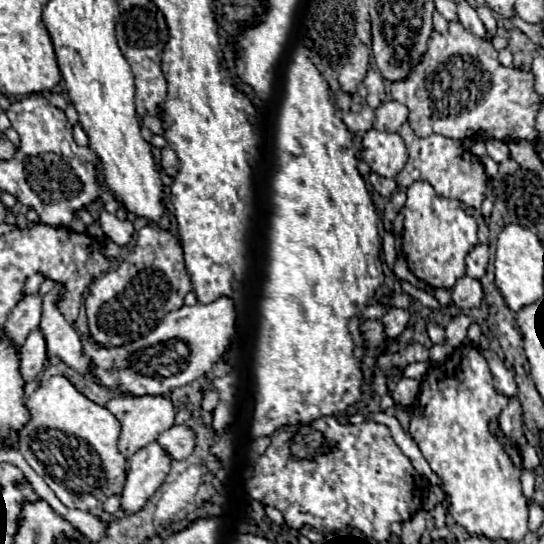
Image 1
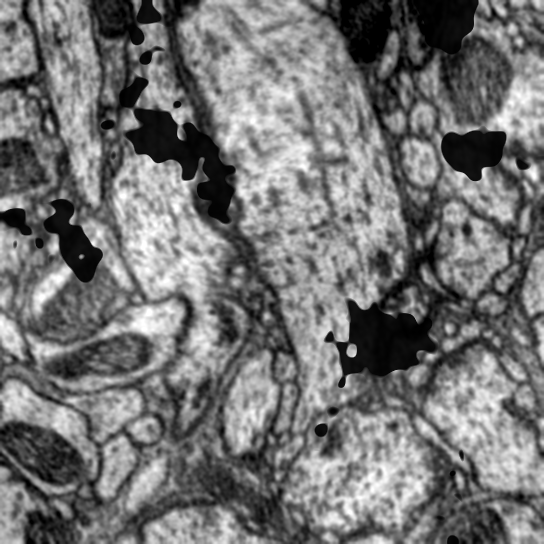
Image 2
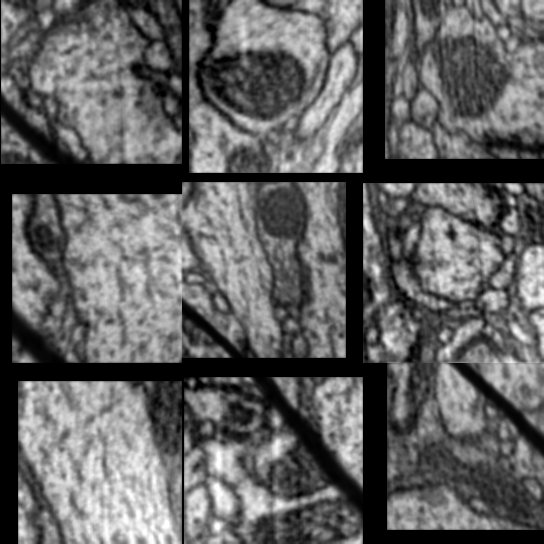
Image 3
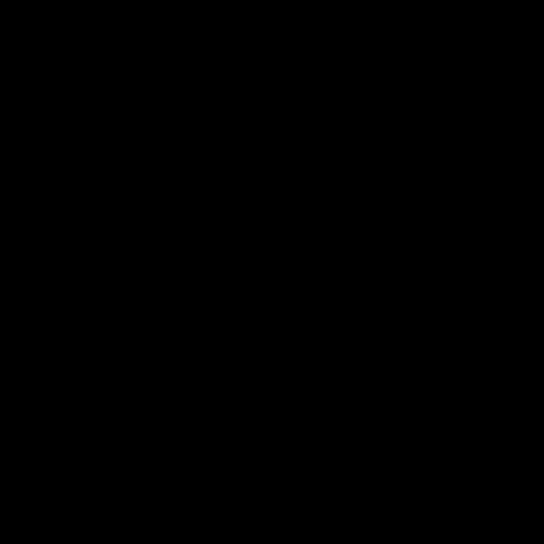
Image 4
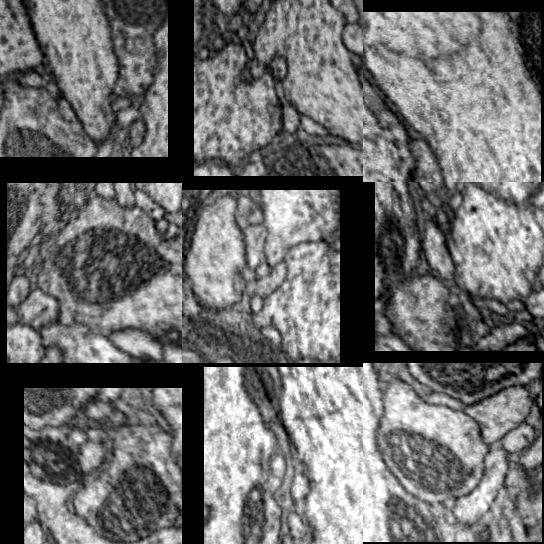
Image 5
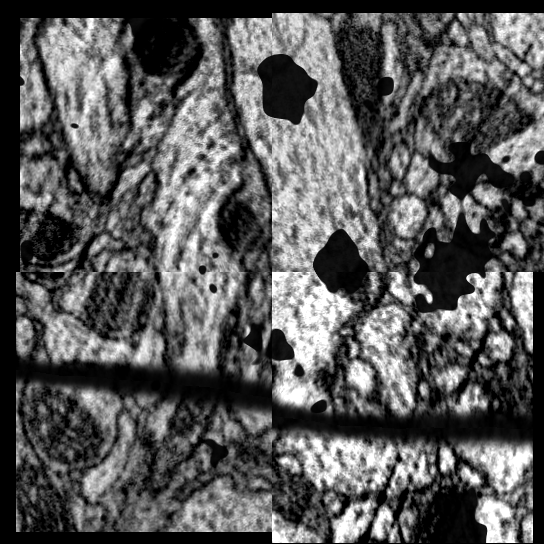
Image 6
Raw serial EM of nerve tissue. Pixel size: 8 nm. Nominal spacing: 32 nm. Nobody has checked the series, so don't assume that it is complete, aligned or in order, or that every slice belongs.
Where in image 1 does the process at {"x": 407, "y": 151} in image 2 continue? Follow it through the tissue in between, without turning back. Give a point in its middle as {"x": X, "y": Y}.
{"x": 385, "y": 152}

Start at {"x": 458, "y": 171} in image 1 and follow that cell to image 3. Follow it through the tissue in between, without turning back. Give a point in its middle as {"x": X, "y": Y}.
{"x": 458, "y": 191}

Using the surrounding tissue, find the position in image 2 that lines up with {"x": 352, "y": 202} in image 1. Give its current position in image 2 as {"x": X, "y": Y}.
{"x": 388, "y": 208}

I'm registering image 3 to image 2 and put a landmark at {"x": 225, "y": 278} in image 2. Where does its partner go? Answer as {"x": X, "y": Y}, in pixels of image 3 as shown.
{"x": 43, "y": 316}

